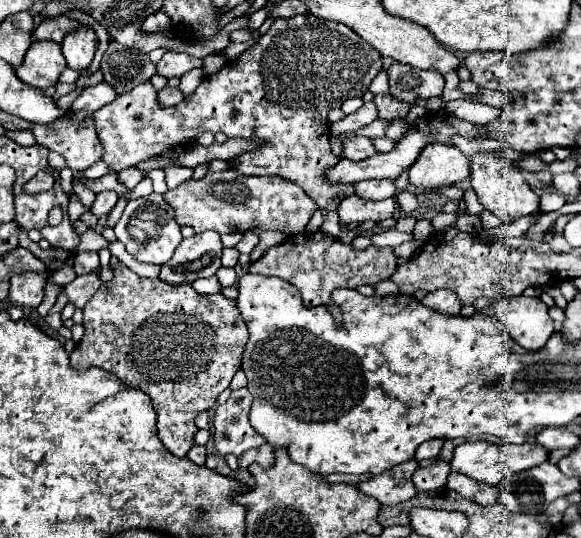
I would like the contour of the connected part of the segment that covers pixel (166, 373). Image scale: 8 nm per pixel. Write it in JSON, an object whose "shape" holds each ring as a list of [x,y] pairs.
{"shape":[[[117,263],[113,273],[115,277],[103,283],[83,307],[85,335],[69,355],[71,367],[77,371],[103,367],[105,371],[117,375],[125,385],[147,393],[157,411],[159,439],[169,453],[185,457],[195,445],[195,415],[215,405],[219,393],[229,387],[233,375],[241,367],[243,349],[249,339],[247,325],[237,301],[227,299],[223,293],[199,295],[191,285],[169,285],[161,279],[143,279],[123,263]]]}

